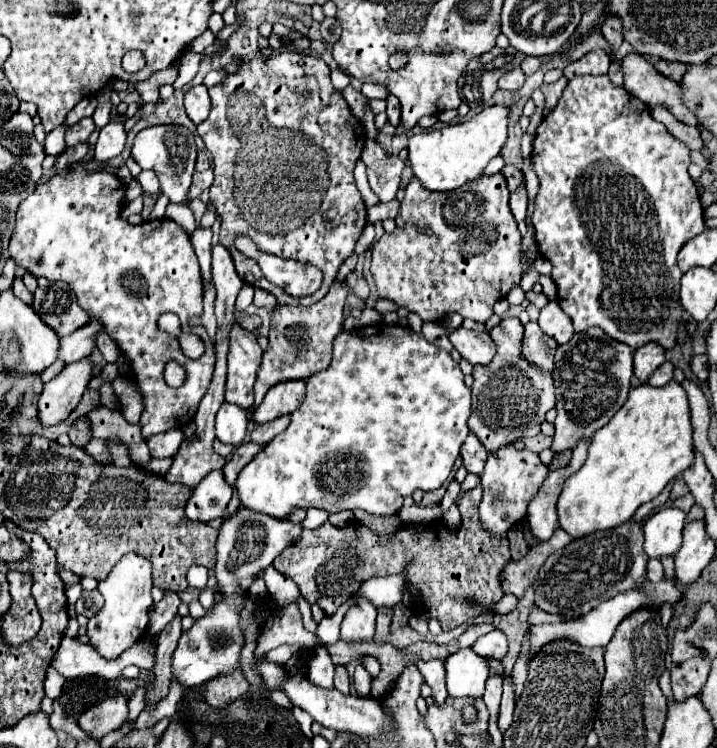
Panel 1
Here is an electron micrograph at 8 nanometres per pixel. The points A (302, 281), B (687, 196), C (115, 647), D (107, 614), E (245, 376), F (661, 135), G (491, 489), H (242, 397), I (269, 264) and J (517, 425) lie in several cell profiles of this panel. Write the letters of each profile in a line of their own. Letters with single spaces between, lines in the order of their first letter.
A I
B F
C D
E H
G
J

